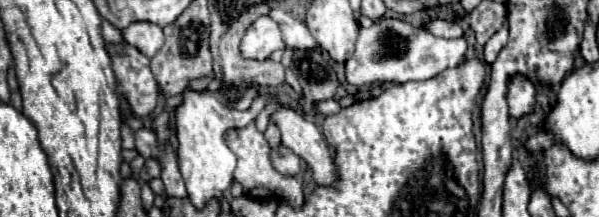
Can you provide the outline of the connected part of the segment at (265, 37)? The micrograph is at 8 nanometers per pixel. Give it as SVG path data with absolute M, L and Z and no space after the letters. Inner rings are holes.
M269 16L257 18L247 28L247 34L243 36L243 42L239 46L243 58L251 60L267 60L269 54L279 48L285 48L285 42L281 38L279 26Z

